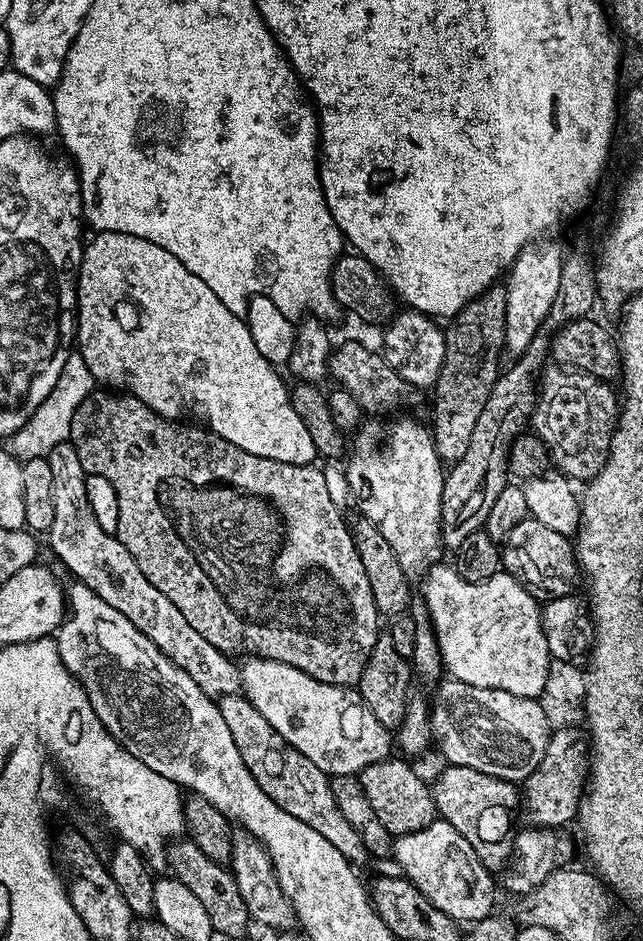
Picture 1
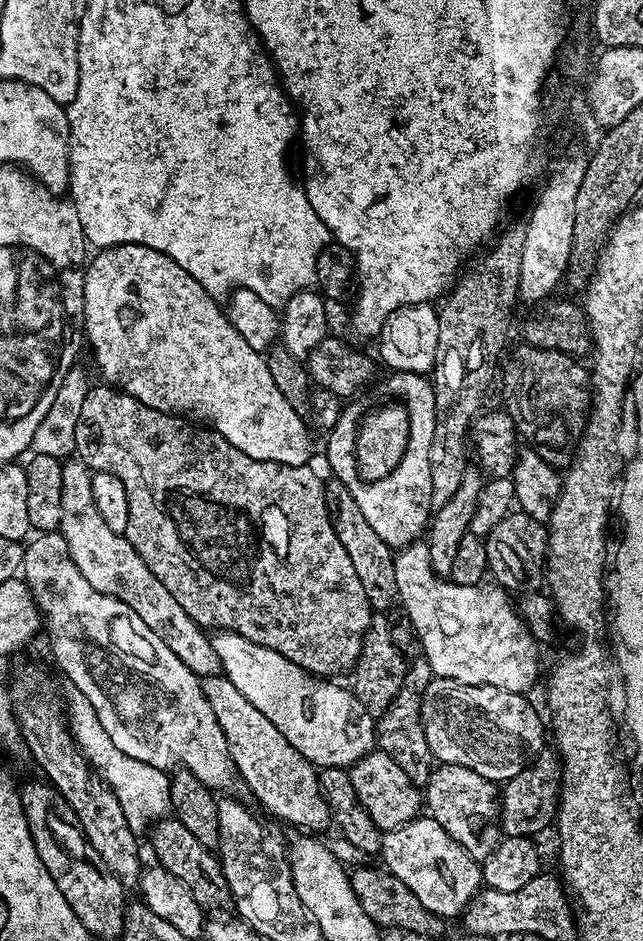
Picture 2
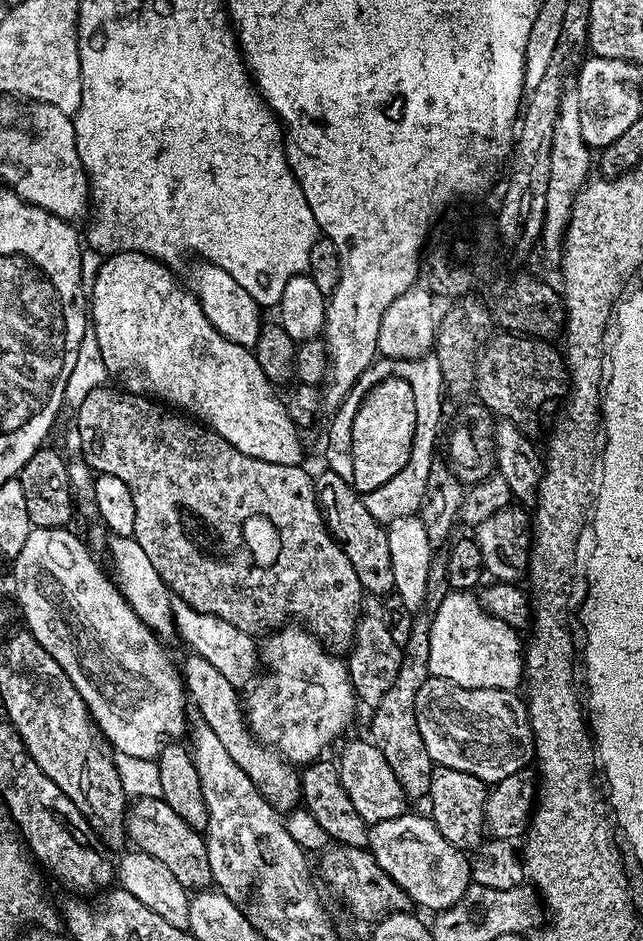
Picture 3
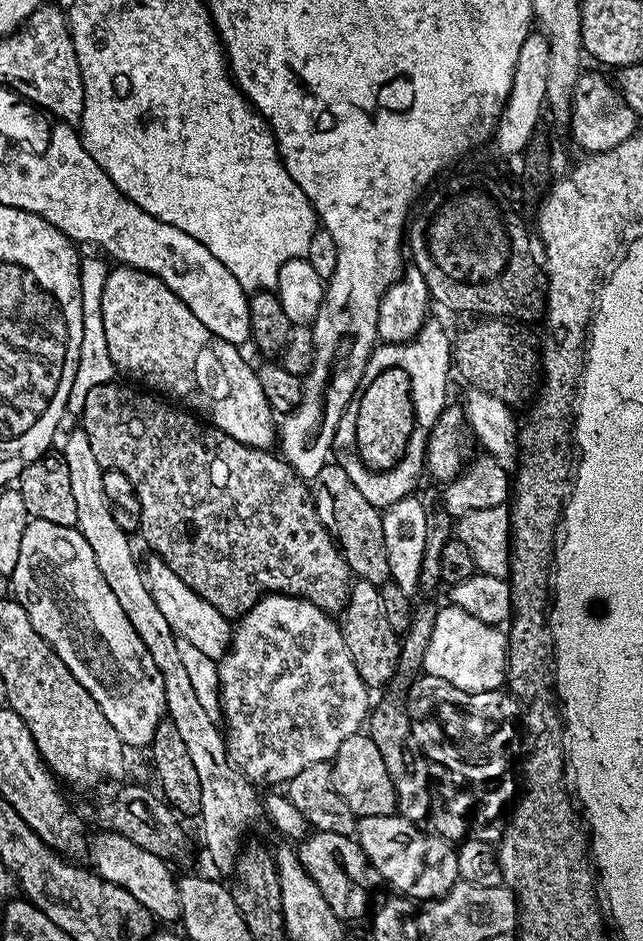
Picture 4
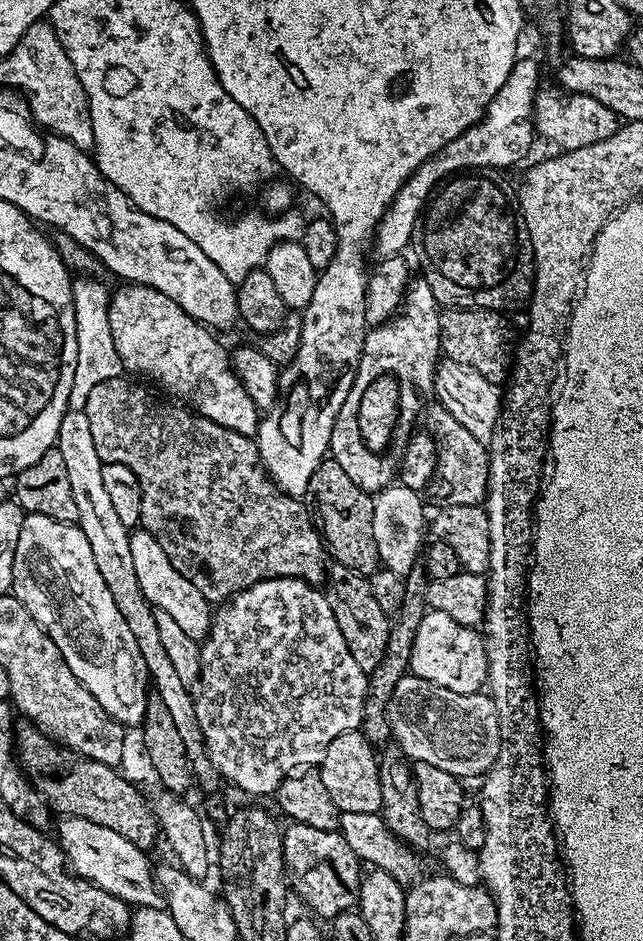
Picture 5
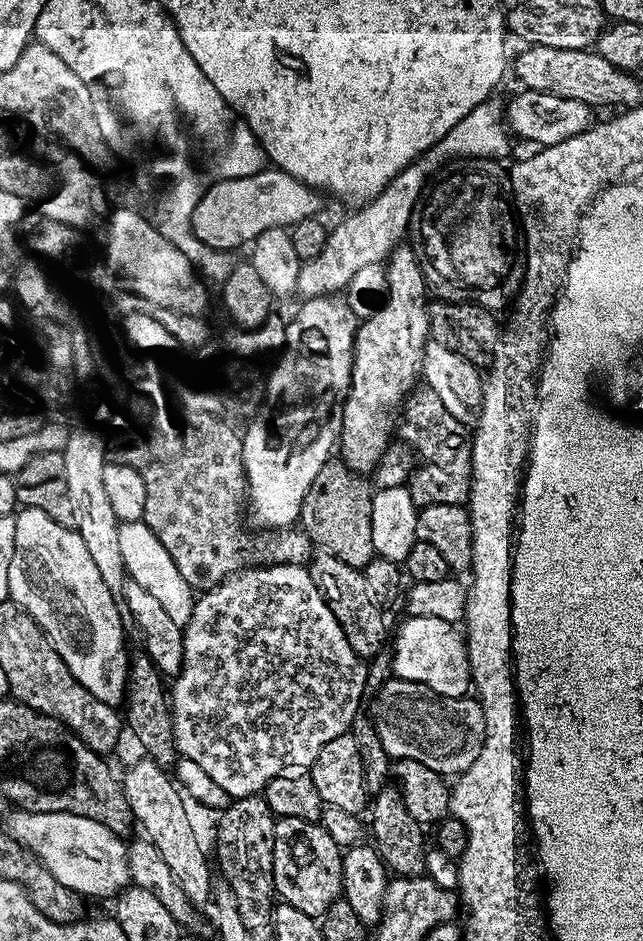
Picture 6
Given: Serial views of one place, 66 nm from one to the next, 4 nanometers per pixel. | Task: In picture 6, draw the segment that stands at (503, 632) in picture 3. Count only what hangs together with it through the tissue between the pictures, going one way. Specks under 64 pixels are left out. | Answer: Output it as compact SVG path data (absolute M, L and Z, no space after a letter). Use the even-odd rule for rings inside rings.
M408 616L396 632L396 646L391 649L393 673L402 680L424 683L434 694L446 698L467 697L470 692L468 649L463 635L441 618Z

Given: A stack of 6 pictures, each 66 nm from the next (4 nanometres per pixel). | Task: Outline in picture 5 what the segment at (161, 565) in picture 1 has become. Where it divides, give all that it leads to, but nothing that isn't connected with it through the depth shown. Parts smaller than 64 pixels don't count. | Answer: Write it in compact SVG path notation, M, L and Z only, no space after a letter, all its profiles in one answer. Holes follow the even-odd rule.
M119 378L98 383L92 390L83 412L86 418L90 418L90 435L94 438L94 450L98 450L98 458L105 464L121 464L130 466L134 470L134 478L138 478L140 483L140 493L142 494L142 514L140 515L139 527L148 532L166 550L166 558L174 562L174 570L182 574L210 602L225 602L233 595L244 588L254 586L260 580L266 579L300 579L306 583L320 586L326 580L326 564L324 568L324 558L326 560L326 547L310 515L309 509L300 505L301 501L297 497L287 495L280 491L272 483L271 476L264 471L260 463L260 451L256 449L256 441L251 436L243 436L226 426L218 426L212 420L207 420L205 416L181 406L179 403L171 402L167 404L164 400L159 400L156 396L151 396L144 388L139 388L136 384L131 384L128 378Z

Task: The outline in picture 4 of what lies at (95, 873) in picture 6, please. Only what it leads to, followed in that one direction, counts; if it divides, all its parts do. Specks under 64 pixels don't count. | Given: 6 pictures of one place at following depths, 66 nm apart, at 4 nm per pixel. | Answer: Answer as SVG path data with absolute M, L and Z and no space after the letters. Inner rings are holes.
M101 831L101 836L97 838L96 844L94 840L94 847L90 852L90 860L96 863L94 866L94 872L97 876L102 877L108 882L114 883L116 886L122 887L123 890L128 890L130 894L134 896L146 908L146 910L152 912L152 915L157 921L162 920L174 920L174 922L180 920L180 906L179 896L177 890L177 877L172 876L172 872L169 865L160 856L150 854L150 850L142 850L142 846L134 846L134 842L130 842L130 838L120 836L116 832Z

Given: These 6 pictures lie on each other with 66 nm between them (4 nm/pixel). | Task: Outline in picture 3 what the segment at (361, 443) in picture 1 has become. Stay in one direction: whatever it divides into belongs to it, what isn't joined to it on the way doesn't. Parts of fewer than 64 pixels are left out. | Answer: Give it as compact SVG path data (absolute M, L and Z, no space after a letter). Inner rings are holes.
M429 354L423 360L389 360L380 358L373 363L372 367L366 371L358 379L354 387L348 391L348 395L344 397L344 403L335 409L331 420L336 424L336 432L326 432L324 440L326 448L324 450L323 461L325 465L336 464L336 468L340 468L340 472L344 472L348 476L346 482L355 485L356 482L356 463L354 462L354 454L350 456L350 434L348 434L348 420L352 420L354 410L364 394L364 390L368 390L374 382L384 378L384 372L391 371L393 375L412 376L412 388L416 392L416 404L419 404L419 432L416 432L416 449L412 454L411 464L405 467L403 471L399 471L385 484L379 484L377 488L371 492L363 493L364 504L370 514L376 520L381 522L391 522L393 520L402 520L405 516L416 516L420 510L420 503L424 500L424 491L426 490L426 478L430 474L430 466L434 459L432 451L436 448L436 431L440 428L440 392L445 391L444 375L440 369L440 363L435 354Z

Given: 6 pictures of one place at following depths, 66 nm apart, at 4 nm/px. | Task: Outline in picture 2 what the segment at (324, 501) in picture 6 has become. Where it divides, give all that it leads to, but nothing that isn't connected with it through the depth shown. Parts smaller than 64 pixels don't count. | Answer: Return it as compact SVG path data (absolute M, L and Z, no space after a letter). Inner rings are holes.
M331 481L326 492L329 503L333 505L335 532L338 534L339 541L346 547L354 570L357 571L358 580L362 584L362 590L366 593L367 601L370 602L374 612L384 614L391 611L399 599L397 575L394 571L396 565L395 551L371 529L370 522L362 515L361 507L357 505L356 500L340 481Z

